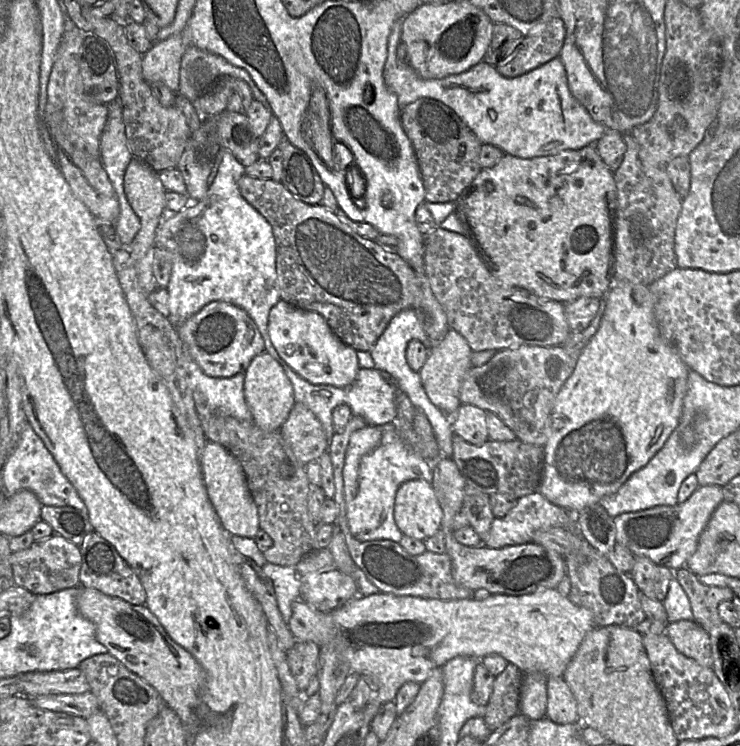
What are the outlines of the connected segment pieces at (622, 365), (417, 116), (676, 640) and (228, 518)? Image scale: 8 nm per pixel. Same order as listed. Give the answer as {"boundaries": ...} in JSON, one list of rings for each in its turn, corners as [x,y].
{"boundaries":[[[[615,281],[602,300],[605,301],[605,311],[600,326],[595,335],[584,345],[572,375],[563,384],[556,396],[548,428],[548,440],[543,447],[545,460],[539,492],[552,504],[574,514],[588,506],[599,504],[603,497],[616,493],[634,472],[647,465],[663,447],[680,423],[690,371],[677,351],[662,337],[656,325],[654,318],[656,297],[650,291],[649,286],[632,284],[628,281]]],[[[419,98],[406,105],[401,109],[400,119],[417,157],[425,188],[425,201],[455,202],[481,171],[479,152],[482,142],[450,107],[435,99]]],[[[694,620],[668,622],[665,627],[665,634],[680,653],[704,667],[712,668],[710,635]]],[[[206,441],[199,463],[209,498],[224,529],[232,536],[254,538],[260,529],[258,508],[239,460],[219,443]]]]}

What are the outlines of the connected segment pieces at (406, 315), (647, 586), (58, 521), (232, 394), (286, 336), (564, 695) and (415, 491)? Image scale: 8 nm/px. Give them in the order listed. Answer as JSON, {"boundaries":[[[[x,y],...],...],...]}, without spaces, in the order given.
{"boundaries":[[[[405,309],[391,319],[383,334],[371,349],[370,354],[374,360],[375,368],[390,373],[397,381],[398,388],[406,393],[414,407],[427,417],[433,428],[441,456],[452,459],[452,437],[454,432],[452,432],[451,418],[446,416],[430,401],[422,385],[419,372],[412,370],[408,365],[406,349],[408,343],[412,340],[418,340],[430,349],[429,339],[415,311],[413,309]]],[[[635,556],[635,564],[629,575],[642,593],[663,602],[673,573],[673,570],[660,566],[646,557]]],[[[45,506],[41,508],[41,519],[58,534],[75,545],[80,545],[85,535],[92,531],[88,516],[70,506]]],[[[198,366],[186,370],[198,416],[227,415],[244,422],[253,422],[245,399],[245,371],[219,378],[205,374]]],[[[280,300],[269,312],[268,333],[279,356],[308,382],[336,387],[354,382],[360,369],[357,351],[343,343],[320,314]]],[[[548,677],[546,718],[558,724],[580,723],[577,701],[563,677]]],[[[410,480],[398,488],[394,520],[404,535],[424,541],[441,530],[442,518],[443,511],[431,483]]]]}

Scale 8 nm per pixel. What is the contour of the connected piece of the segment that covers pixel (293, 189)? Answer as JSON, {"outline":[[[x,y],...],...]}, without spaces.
{"outline":[[[283,138],[277,147],[283,157],[282,184],[303,203],[321,203],[325,184],[307,154]]]}

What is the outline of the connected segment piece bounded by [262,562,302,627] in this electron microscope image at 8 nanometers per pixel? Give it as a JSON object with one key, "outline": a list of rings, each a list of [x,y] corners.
{"outline":[[[267,562],[262,570],[273,583],[278,608],[288,627],[293,602],[300,598],[302,578],[293,566],[279,566]]]}

